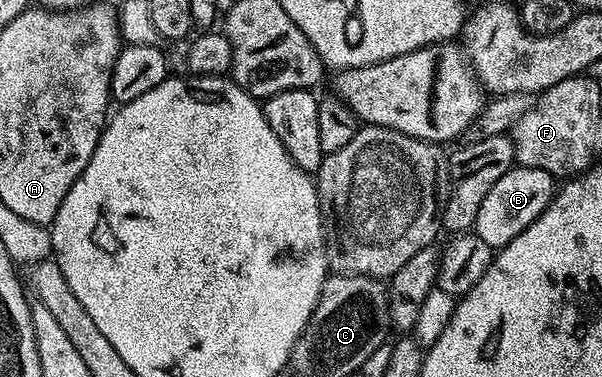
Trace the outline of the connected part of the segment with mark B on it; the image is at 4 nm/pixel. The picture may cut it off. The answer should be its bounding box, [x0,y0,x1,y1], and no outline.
[473,165,555,249]

